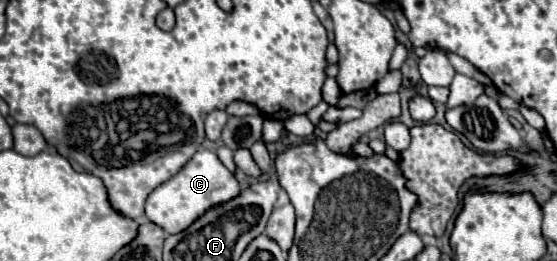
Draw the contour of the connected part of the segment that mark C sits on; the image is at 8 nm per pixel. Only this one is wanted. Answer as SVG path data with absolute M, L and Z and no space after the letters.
M199 149L191 161L169 181L159 185L145 203L145 215L151 223L159 225L165 233L175 235L185 231L193 221L197 221L201 215L205 215L211 207L217 207L221 203L227 203L235 199L241 193L241 187L231 171L225 169L225 165L219 161L219 157L209 149Z

